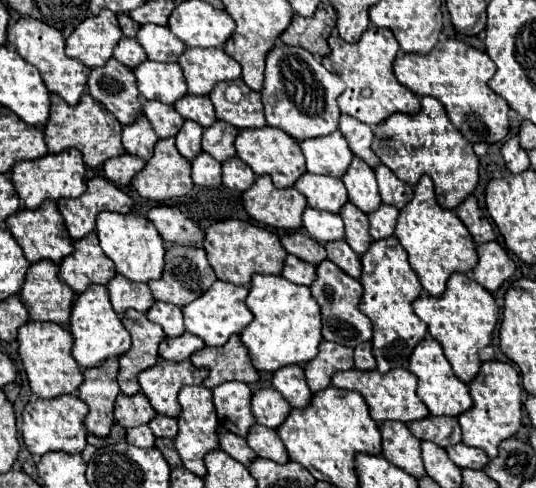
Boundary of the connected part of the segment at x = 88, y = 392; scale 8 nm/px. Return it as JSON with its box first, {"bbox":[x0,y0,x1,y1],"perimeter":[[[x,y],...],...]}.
{"bbox":[78,358,120,438],"perimeter":[[[112,358],[98,368],[84,370],[84,382],[78,388],[78,398],[90,408],[86,416],[86,428],[100,438],[106,438],[114,424],[114,402],[120,394],[116,376],[118,358]]]}

